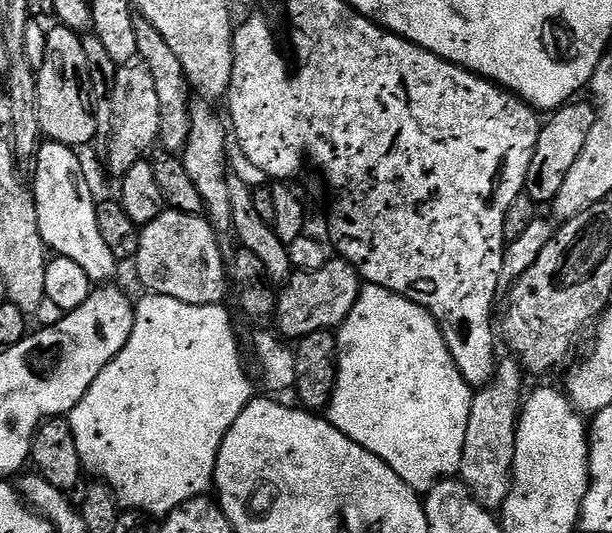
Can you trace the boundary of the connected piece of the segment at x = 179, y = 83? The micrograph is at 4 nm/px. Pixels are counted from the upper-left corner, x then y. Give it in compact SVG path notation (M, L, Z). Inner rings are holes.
M134 17L135 41L139 43L138 59L149 69L155 79L155 93L159 99L159 146L165 152L180 152L187 142L189 131L189 104L191 101L191 87L185 78L183 64L171 52L171 47L163 36L159 36L155 26L146 18Z

